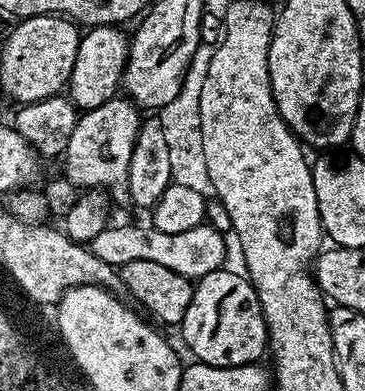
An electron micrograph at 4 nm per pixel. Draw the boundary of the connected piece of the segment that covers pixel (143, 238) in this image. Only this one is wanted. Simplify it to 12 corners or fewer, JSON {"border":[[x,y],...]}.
{"border":[[207,223],[166,235],[107,226],[90,242],[117,267],[146,259],[199,279],[225,264],[225,234]]}

